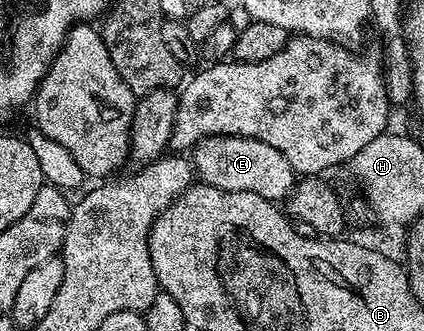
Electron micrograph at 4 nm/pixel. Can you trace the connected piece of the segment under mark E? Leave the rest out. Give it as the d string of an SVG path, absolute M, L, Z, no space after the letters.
M213 134L193 145L191 161L196 177L204 185L223 188L225 192L255 192L255 196L263 196L274 204L293 193L295 175L287 156L263 140Z

